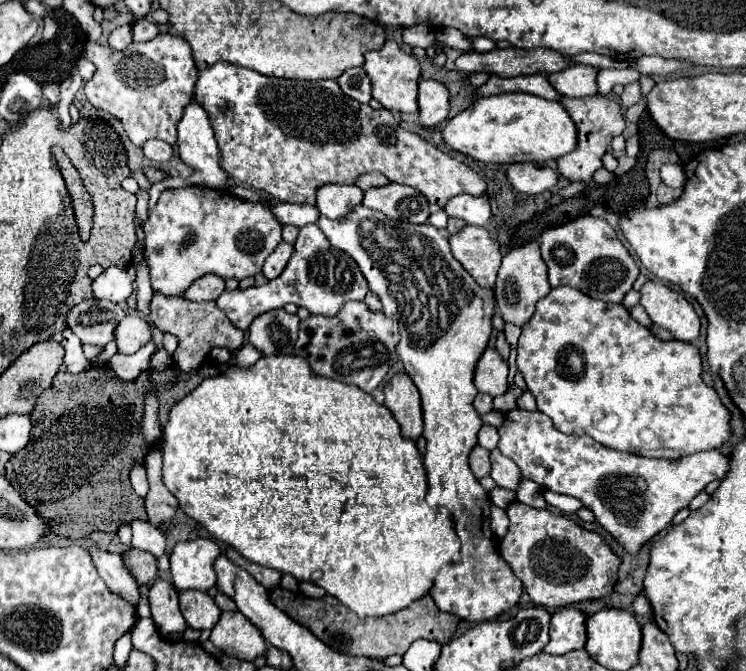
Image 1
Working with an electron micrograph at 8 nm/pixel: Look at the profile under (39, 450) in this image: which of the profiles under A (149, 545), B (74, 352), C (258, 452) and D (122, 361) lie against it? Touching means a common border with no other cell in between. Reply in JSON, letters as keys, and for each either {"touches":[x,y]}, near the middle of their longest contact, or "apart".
{"A":{"touches":[137,519]},"B":{"touches":[74,373]},"C":{"touches":[185,396]},"D":{"touches":[122,378]}}

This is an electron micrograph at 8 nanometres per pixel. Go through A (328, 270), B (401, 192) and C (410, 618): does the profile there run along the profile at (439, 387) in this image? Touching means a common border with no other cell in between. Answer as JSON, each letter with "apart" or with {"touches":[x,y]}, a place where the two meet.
{"A":{"touches":[346,253]},"B":{"touches":[391,218]},"C":{"touches":[440,610]}}

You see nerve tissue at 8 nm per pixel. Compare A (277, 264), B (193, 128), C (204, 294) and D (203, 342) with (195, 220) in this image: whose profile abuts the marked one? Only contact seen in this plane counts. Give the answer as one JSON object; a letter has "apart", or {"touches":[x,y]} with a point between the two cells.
{"A":{"touches":[269,255]},"B":{"touches":[208,189]},"C":{"touches":[200,276]},"D":{"touches":[168,295]}}

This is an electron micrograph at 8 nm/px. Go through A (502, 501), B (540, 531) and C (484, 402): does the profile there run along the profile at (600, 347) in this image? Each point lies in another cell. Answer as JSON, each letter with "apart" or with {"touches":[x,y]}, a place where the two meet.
{"A":"apart","B":"apart","C":"apart"}

